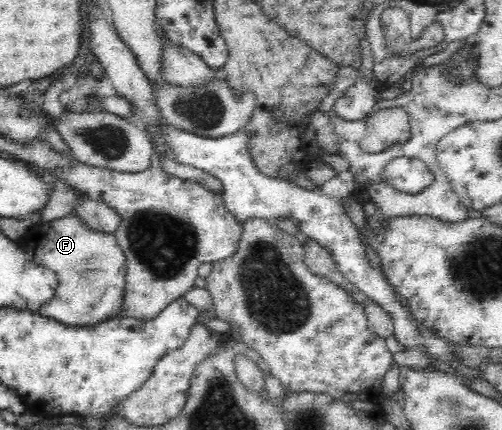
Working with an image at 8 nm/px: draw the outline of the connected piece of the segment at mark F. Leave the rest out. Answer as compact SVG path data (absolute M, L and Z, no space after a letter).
M74 216L41 222L16 241L27 257L55 271L57 286L52 298L37 313L72 327L88 327L120 313L123 306L126 259L115 234L92 232Z

